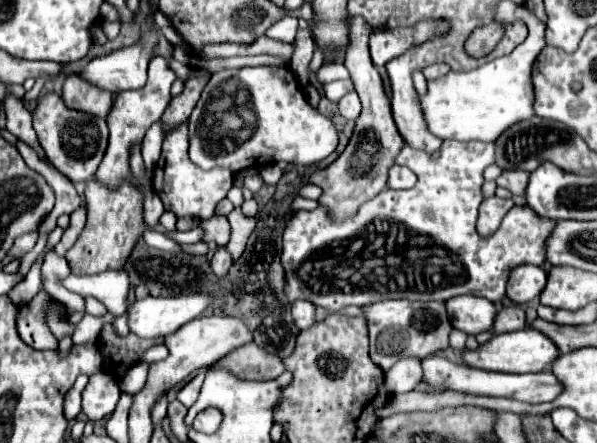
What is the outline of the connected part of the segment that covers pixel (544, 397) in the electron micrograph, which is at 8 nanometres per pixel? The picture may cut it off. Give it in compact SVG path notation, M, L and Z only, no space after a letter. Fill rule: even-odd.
M428 356L422 360L422 372L424 382L432 388L444 388L452 392L472 394L472 396L492 396L492 398L514 398L520 402L552 402L562 390L562 384L550 374L550 372L536 372L536 374L498 374L498 372L484 372L484 370L472 370L470 366L454 364L440 356Z

